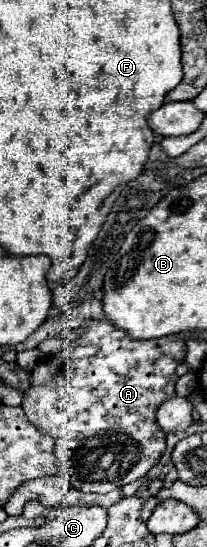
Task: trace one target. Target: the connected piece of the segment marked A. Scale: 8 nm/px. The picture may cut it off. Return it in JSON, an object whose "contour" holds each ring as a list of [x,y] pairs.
{"contour":[[[102,319],[102,321],[86,321],[86,325],[82,325],[78,331],[78,339],[76,341],[70,341],[70,345],[66,345],[66,349],[62,349],[62,353],[58,355],[52,355],[52,357],[46,357],[34,371],[32,371],[32,387],[26,391],[24,395],[24,401],[22,401],[22,409],[26,411],[30,423],[38,425],[44,433],[48,433],[56,445],[54,445],[54,455],[58,457],[60,465],[64,467],[64,471],[68,473],[68,479],[70,483],[84,491],[84,493],[108,493],[112,489],[118,489],[118,487],[124,487],[126,483],[132,483],[140,477],[144,477],[162,457],[164,449],[166,449],[166,433],[158,427],[156,423],[156,409],[170,397],[174,397],[174,385],[178,381],[178,375],[176,375],[176,367],[184,361],[186,357],[186,343],[180,335],[168,335],[166,339],[142,339],[142,341],[136,341],[136,339],[130,339],[130,335],[118,327],[114,327],[108,319]]]}

